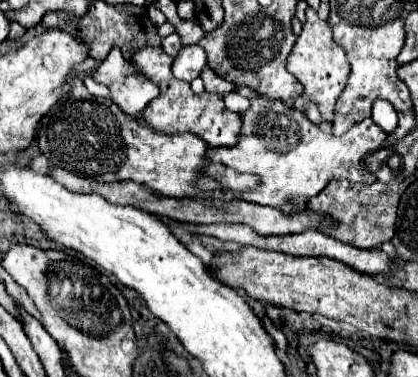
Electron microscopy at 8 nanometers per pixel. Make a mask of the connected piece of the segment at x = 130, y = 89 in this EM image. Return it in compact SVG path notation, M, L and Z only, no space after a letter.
M118 47L98 65L92 79L104 83L112 91L114 103L134 119L140 119L142 109L158 95L158 87L144 75L138 75L136 67L122 57Z

